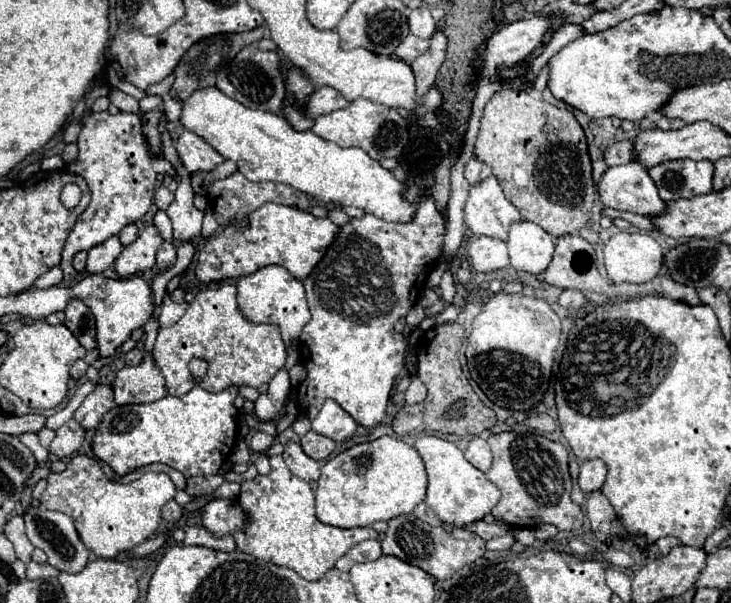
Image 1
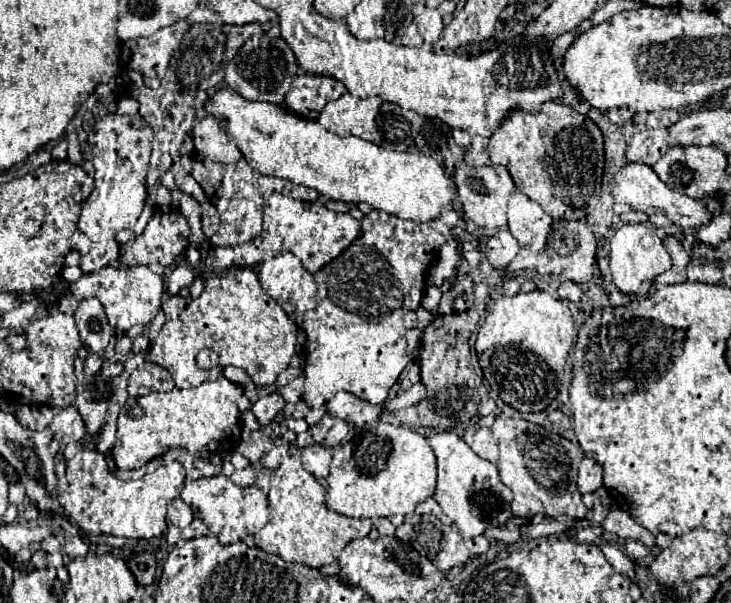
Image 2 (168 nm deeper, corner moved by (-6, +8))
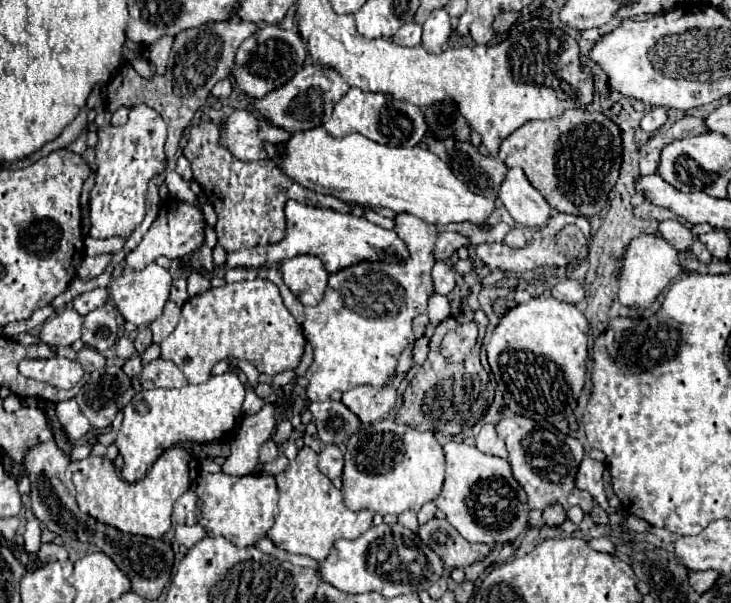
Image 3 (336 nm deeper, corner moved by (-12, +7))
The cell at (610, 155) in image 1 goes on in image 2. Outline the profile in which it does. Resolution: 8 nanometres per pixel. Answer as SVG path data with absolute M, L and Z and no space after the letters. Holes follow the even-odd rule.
M644 129L636 133L630 141L626 157L630 163L644 163L652 167L670 149L670 129Z

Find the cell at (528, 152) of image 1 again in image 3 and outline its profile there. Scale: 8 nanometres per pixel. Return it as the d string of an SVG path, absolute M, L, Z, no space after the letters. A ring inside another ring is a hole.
M572 108L560 118L548 122L530 120L514 130L500 144L498 158L506 166L520 166L530 184L554 210L590 218L606 206L612 182L618 178L620 154L620 130L610 118L584 108Z

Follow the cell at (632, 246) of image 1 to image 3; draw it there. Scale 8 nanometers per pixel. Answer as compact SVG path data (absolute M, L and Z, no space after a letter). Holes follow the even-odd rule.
M640 234L632 238L624 254L624 266L620 272L620 288L618 288L620 304L634 308L648 308L656 300L656 296L668 286L668 282L676 278L680 272L682 268L678 252L664 238L656 234Z

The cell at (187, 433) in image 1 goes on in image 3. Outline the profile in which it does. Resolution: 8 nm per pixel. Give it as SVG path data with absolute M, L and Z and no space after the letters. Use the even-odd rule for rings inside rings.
M232 372L222 376L212 376L208 382L192 386L186 384L182 388L154 388L154 390L140 390L130 404L124 408L122 428L116 436L116 446L124 458L122 476L128 482L136 482L144 478L146 470L156 462L156 458L178 442L219 441L230 437L233 429L242 419L242 405L244 402L244 386L240 378Z

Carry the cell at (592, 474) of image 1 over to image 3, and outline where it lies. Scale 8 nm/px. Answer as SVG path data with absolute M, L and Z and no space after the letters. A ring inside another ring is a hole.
M584 456L582 464L580 464L580 470L578 470L578 476L576 476L576 486L580 490L590 492L599 506L602 506L607 513L611 513L617 510L609 505L604 486L602 486L604 468L606 468L604 462L598 462L598 460L592 460L590 456Z

